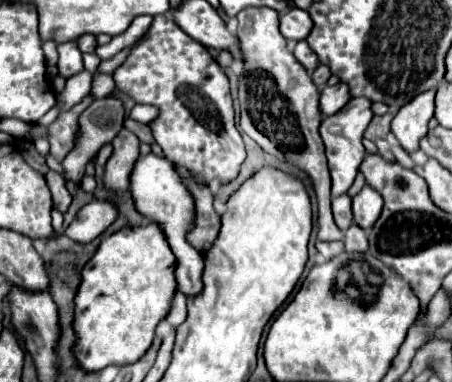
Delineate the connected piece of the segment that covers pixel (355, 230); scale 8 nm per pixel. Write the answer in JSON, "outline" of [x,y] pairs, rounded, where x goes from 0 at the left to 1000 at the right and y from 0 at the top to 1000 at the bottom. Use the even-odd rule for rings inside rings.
{"outline":[[[779,586],[765,607],[761,607],[765,628],[765,654],[770,660],[810,660],[814,654],[814,623],[810,623],[810,607],[801,597],[792,597],[788,586]]]}

